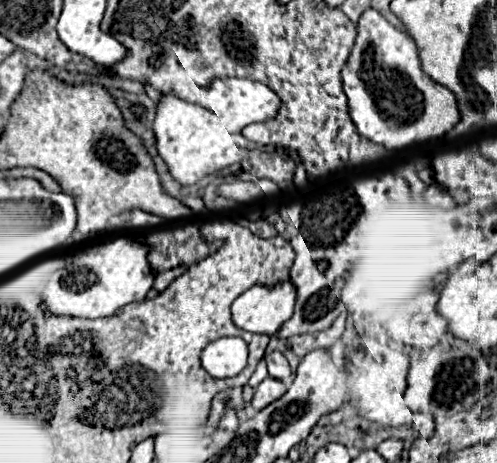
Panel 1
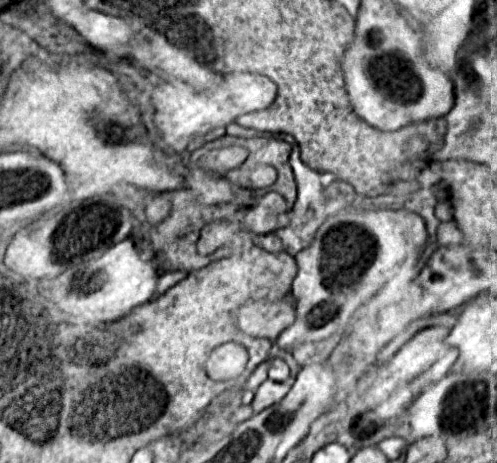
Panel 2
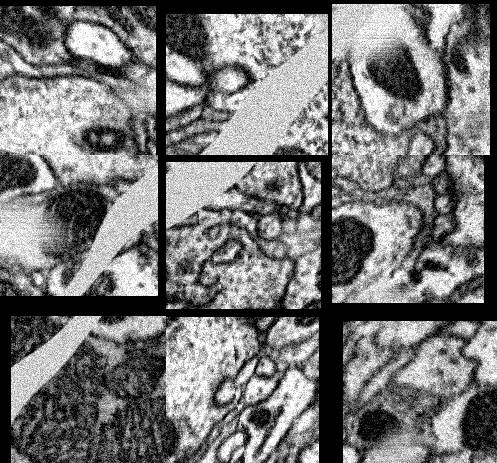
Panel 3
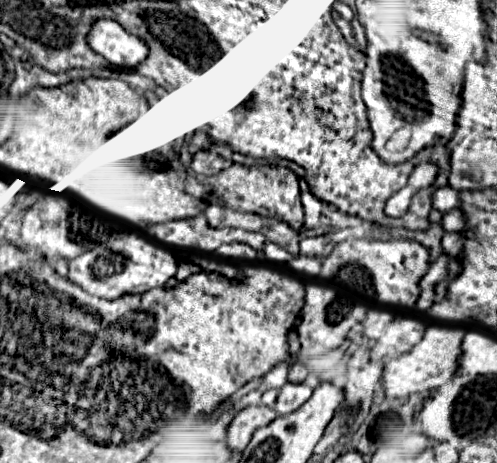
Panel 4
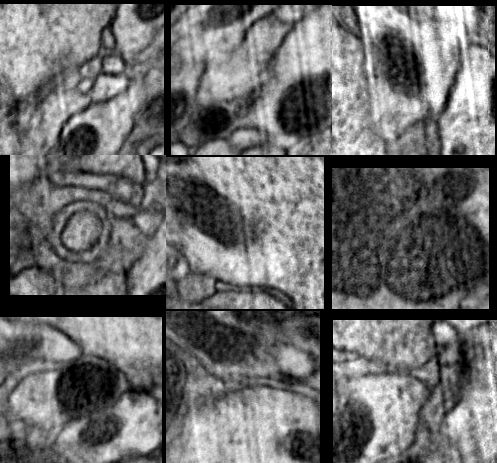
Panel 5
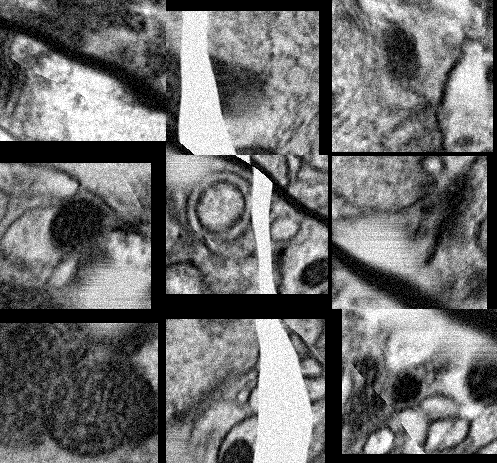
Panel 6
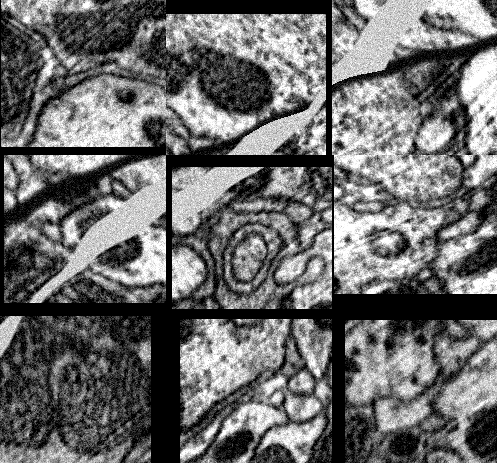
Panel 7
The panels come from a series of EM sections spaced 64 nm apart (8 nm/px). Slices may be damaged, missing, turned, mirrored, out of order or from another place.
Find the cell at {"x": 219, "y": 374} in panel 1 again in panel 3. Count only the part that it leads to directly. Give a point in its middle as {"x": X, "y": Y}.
{"x": 228, "y": 392}

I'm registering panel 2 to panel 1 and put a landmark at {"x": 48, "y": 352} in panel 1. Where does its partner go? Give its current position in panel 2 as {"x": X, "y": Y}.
{"x": 50, "y": 363}

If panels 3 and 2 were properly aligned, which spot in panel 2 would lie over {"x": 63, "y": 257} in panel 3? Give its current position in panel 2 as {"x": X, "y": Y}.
{"x": 74, "y": 261}

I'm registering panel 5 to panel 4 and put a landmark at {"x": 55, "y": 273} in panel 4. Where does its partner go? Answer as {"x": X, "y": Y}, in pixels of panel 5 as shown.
{"x": 41, "y": 444}

